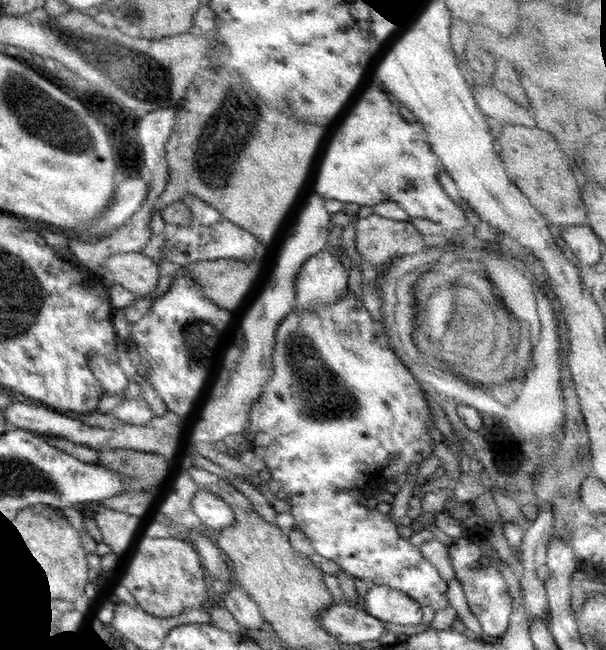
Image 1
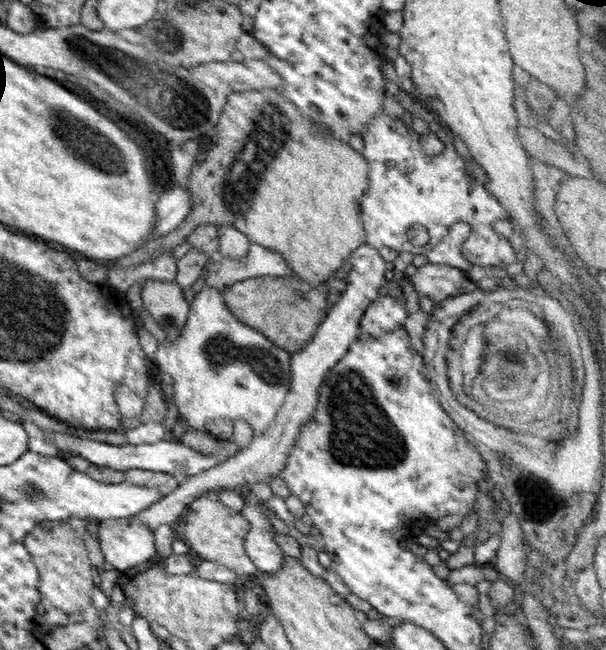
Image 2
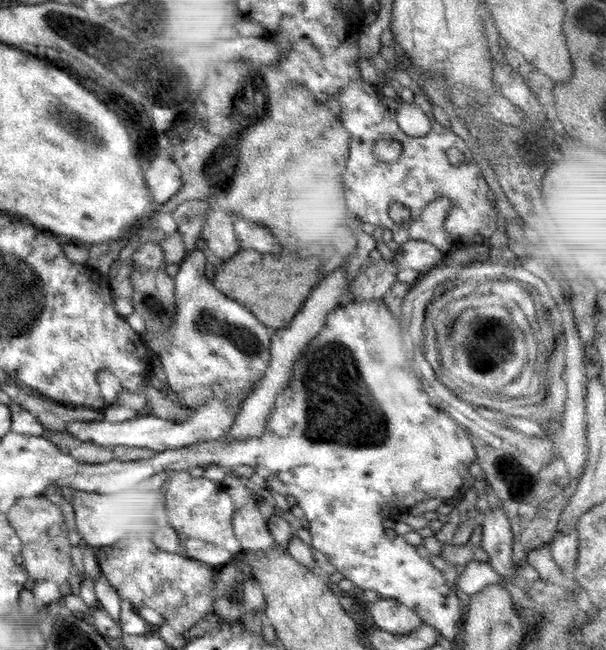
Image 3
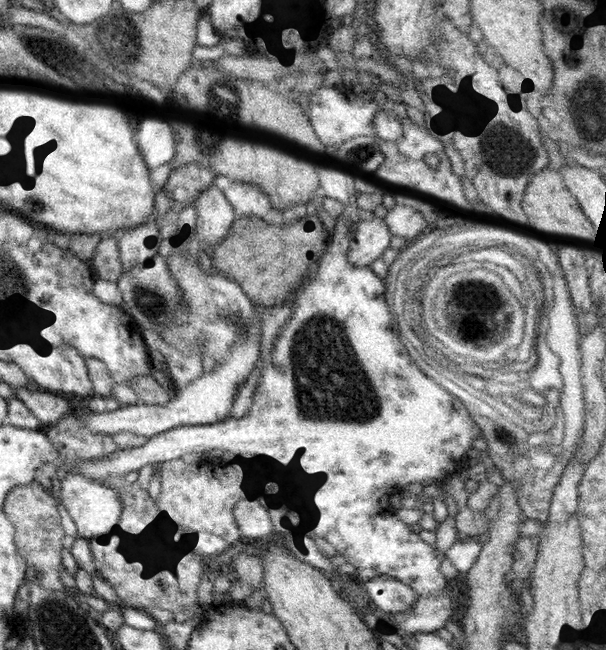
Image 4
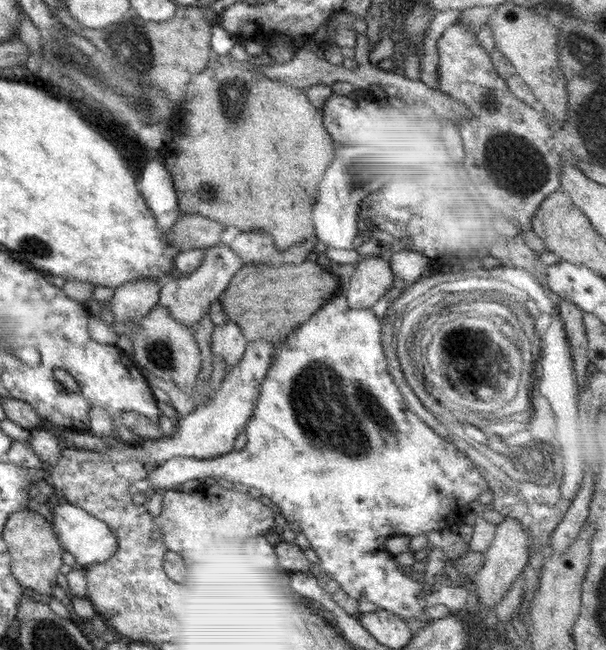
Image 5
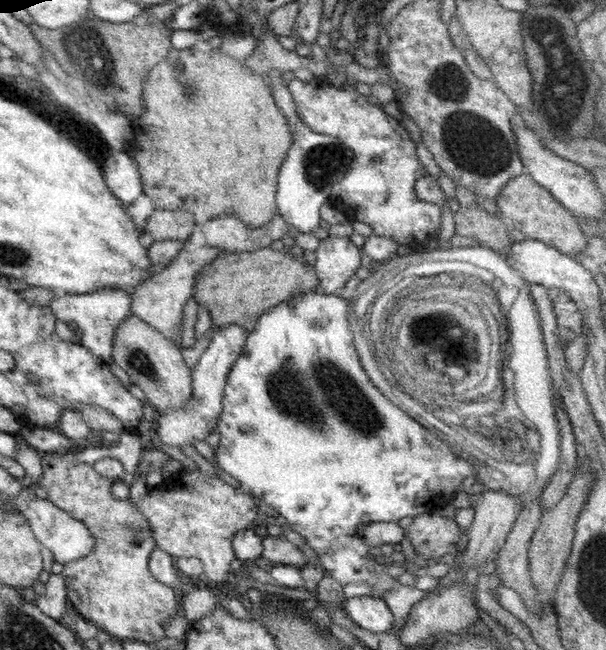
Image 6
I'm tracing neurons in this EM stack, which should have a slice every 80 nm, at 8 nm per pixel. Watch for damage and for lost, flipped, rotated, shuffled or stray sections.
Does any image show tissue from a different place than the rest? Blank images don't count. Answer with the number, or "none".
none

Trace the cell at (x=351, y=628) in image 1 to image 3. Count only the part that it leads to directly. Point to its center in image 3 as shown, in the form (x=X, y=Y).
(x=384, y=644)

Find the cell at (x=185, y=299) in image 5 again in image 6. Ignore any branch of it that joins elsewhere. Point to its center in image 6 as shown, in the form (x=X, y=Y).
(x=160, y=302)

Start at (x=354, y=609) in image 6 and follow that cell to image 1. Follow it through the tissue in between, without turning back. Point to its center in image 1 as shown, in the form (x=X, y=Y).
(x=390, y=606)

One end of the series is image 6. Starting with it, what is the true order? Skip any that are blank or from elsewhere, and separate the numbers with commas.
6, 5, 4, 3, 2, 1

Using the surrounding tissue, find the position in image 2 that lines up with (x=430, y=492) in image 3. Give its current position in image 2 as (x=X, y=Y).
(x=449, y=515)

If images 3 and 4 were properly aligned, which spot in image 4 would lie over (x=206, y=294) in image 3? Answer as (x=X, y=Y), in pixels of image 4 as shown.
(x=195, y=271)

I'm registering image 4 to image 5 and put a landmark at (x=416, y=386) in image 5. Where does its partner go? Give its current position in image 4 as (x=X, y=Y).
(x=418, y=340)

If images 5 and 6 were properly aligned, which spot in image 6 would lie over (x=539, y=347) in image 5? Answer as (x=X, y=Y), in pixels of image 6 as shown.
(x=509, y=326)

